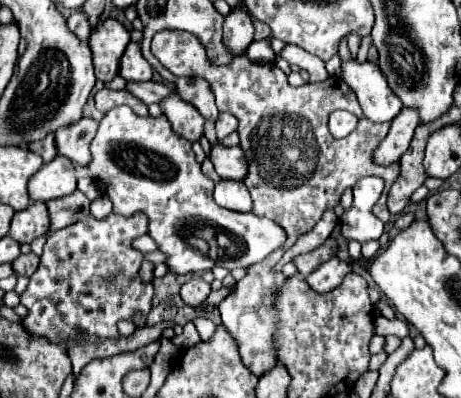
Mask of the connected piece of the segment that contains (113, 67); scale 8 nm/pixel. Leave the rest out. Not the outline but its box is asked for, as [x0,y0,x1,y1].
[90,19,130,83]

